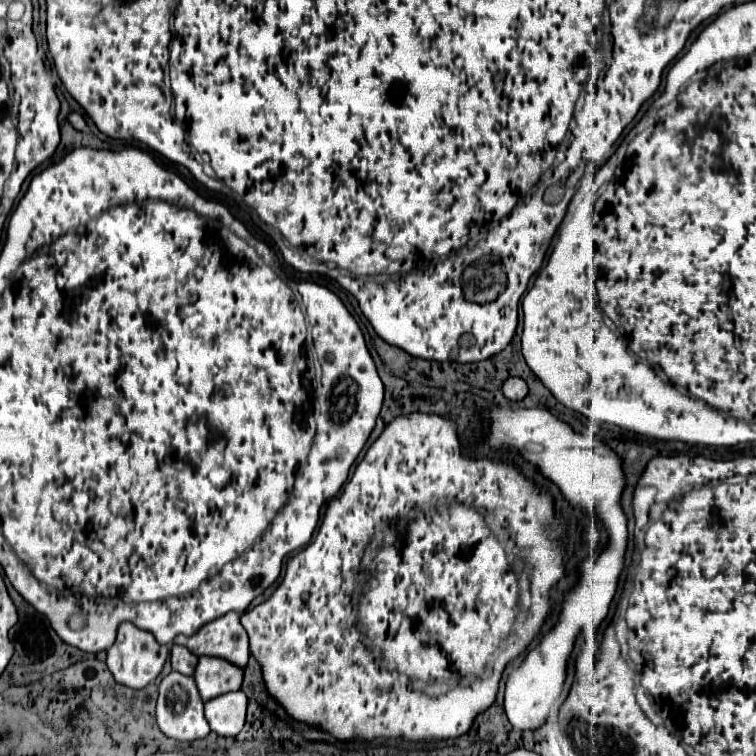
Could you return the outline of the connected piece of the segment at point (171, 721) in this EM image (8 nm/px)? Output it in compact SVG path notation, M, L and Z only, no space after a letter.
M175 671L163 677L159 685L159 699L157 699L157 725L167 737L173 737L177 741L195 741L209 735L211 729L203 715L203 699L197 691L193 677Z

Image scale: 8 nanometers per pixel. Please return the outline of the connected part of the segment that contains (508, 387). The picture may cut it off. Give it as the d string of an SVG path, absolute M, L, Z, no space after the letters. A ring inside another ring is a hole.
M509 377L503 387L501 387L503 395L511 401L521 401L525 395L527 395L527 383L523 379L517 379L517 377Z

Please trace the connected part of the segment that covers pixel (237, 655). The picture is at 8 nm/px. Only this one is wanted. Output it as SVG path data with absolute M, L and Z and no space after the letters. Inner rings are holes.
M227 613L207 625L203 625L191 637L177 635L175 643L185 645L195 655L213 655L227 659L239 667L249 659L249 637L241 627L239 613Z

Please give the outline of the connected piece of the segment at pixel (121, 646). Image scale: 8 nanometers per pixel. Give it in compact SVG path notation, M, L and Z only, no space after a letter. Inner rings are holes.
M121 623L117 641L113 643L113 647L107 649L107 665L117 683L127 685L131 689L143 689L151 681L155 681L155 677L161 673L167 655L169 655L169 645L157 643L157 639L149 631L143 631L133 623Z

